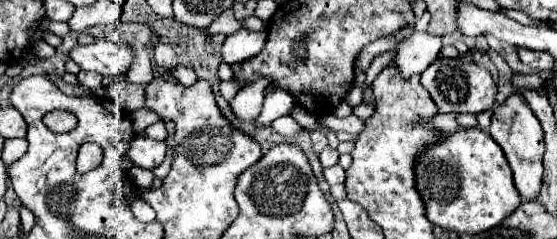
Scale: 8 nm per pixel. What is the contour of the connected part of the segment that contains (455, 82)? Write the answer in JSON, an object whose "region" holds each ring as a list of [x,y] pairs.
{"region":[[[437,59],[421,75],[421,85],[431,93],[439,113],[481,113],[489,111],[495,105],[497,85],[491,79],[491,73],[475,63],[463,63],[461,59]]]}

